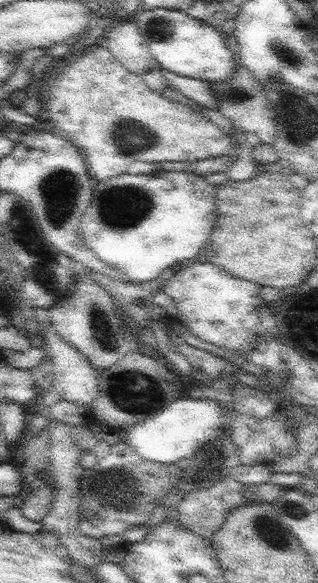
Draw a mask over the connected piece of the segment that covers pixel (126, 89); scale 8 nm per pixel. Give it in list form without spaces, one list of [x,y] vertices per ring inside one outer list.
[[[101,43],[93,45],[87,53],[83,53],[75,63],[57,63],[57,69],[53,69],[53,77],[47,83],[47,77],[43,79],[43,119],[49,129],[59,131],[67,135],[77,149],[85,155],[87,167],[91,171],[91,179],[95,183],[105,183],[113,177],[119,177],[127,173],[129,165],[135,161],[141,163],[197,163],[207,157],[221,157],[235,147],[235,139],[227,133],[223,133],[213,121],[203,117],[201,111],[193,111],[187,105],[181,105],[177,101],[165,99],[159,93],[149,91],[149,87],[143,83],[137,73],[127,71],[119,61],[113,59],[113,55],[107,51],[107,47]]]

